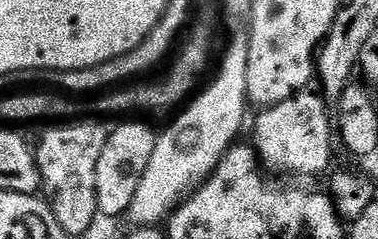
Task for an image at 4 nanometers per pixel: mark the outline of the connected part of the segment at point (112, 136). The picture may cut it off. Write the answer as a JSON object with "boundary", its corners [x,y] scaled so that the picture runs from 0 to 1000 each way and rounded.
{"boundary":[[[315,510],[283,556],[278,628],[267,628],[267,661],[257,674],[257,862],[262,904],[333,908],[352,824],[362,812],[362,778],[373,778],[373,745],[384,745],[384,711],[394,699],[394,661],[405,661],[405,611],[415,565],[389,510]]]}

